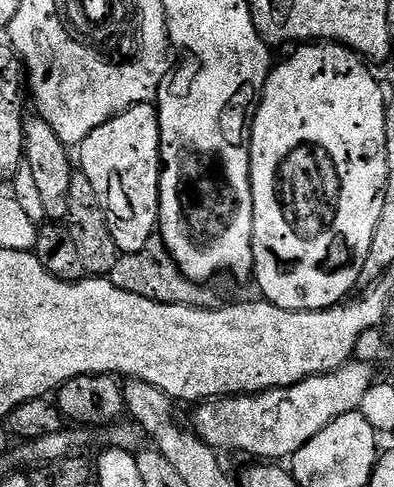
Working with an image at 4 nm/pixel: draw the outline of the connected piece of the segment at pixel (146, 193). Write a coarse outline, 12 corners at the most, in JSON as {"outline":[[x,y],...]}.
{"outline":[[150,103],[78,144],[122,254],[159,225],[159,113]]}

